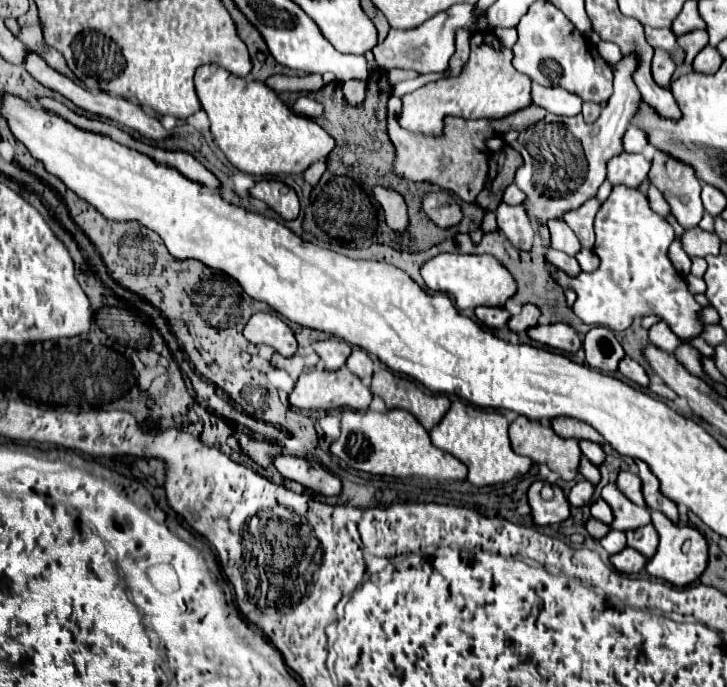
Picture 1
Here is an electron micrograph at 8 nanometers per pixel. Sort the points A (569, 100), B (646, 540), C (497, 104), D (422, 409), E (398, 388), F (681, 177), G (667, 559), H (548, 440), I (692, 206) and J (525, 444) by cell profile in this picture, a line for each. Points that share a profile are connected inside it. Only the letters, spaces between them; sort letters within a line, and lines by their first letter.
A
B
C
D E
F I
G
H J

